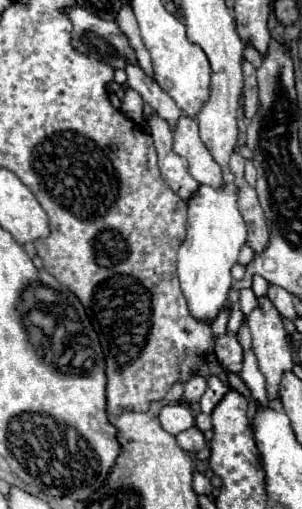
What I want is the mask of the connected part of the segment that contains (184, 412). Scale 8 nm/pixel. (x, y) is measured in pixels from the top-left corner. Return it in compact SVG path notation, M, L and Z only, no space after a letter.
M164 405L160 411L160 423L162 427L172 433L178 435L180 431L186 431L194 425L194 417L190 407L180 407L180 405Z

